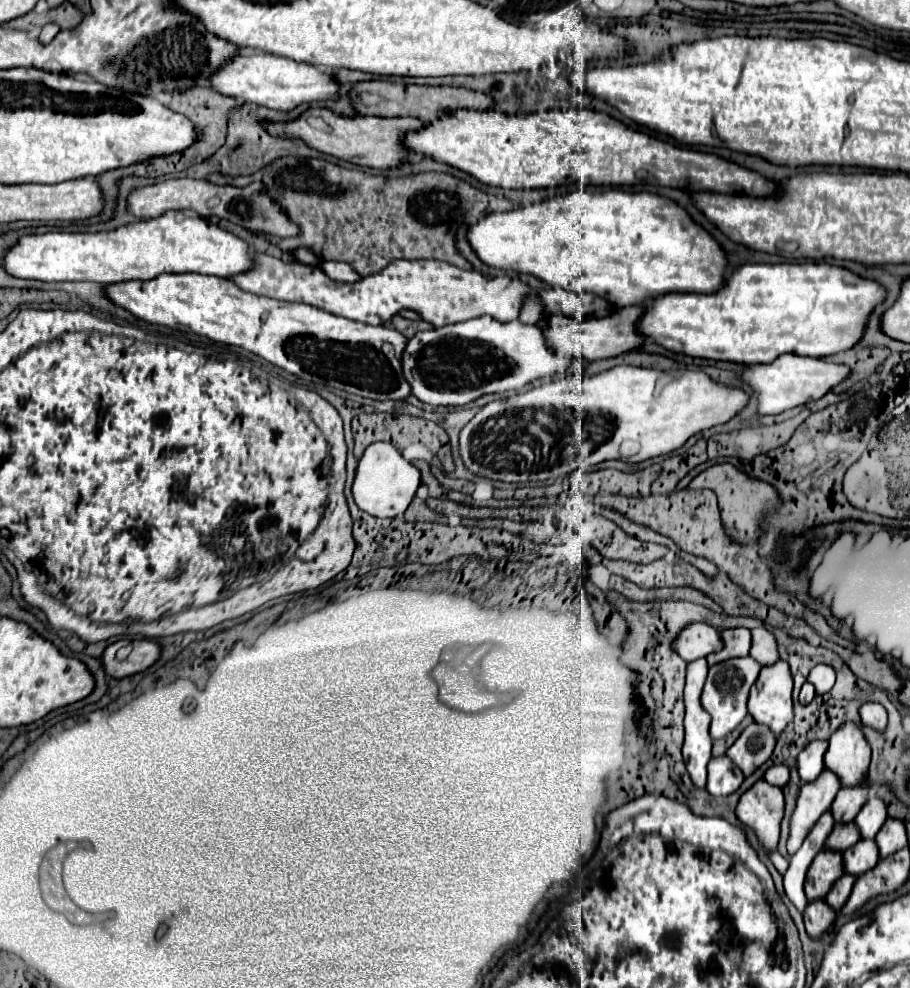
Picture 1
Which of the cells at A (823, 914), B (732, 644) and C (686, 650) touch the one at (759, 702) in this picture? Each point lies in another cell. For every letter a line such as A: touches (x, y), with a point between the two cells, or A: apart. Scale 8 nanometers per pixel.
A: apart
B: apart
C: apart

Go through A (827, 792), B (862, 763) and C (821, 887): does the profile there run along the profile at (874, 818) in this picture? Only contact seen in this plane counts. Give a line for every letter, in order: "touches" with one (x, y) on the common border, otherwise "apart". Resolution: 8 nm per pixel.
A: apart
B: apart
C: apart

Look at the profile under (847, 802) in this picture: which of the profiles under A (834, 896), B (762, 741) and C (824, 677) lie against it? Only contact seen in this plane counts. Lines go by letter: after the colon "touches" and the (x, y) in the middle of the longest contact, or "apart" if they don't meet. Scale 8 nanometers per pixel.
A: apart
B: apart
C: apart

